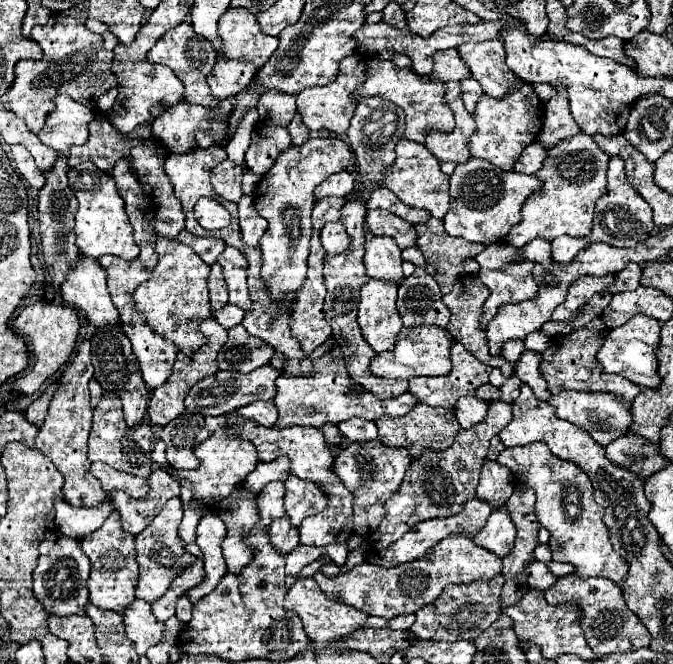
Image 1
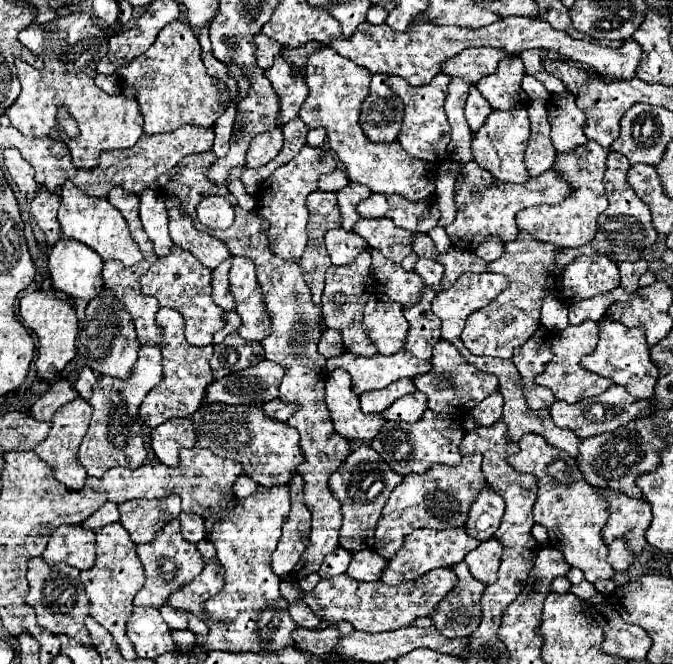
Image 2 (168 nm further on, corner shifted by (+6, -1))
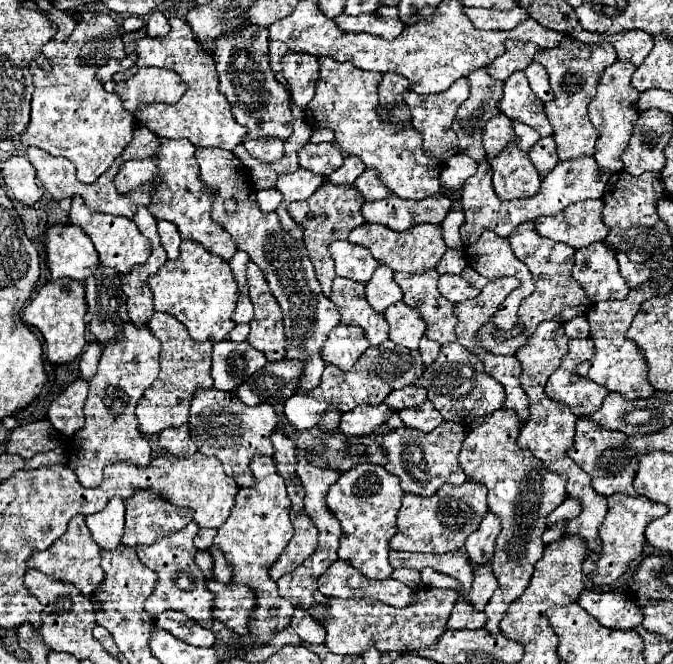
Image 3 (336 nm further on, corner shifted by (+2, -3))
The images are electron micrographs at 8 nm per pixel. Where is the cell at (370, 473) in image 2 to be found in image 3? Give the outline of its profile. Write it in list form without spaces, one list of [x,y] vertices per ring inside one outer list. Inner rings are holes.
[[[359,464],[353,470],[339,476],[339,480],[329,488],[327,508],[335,514],[341,524],[341,546],[339,560],[345,560],[357,568],[367,578],[385,580],[391,576],[393,568],[389,566],[389,538],[397,532],[397,510],[401,508],[403,490],[399,478],[389,474],[385,468],[375,464]]]

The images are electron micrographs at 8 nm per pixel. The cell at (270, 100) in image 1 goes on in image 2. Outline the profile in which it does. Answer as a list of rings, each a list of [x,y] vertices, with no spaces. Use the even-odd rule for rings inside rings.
[[[277,54],[275,64],[265,70],[265,78],[271,80],[273,90],[279,96],[279,122],[285,124],[287,120],[295,118],[301,104],[307,98],[307,86],[303,76],[293,76],[291,66],[283,60],[281,54]]]

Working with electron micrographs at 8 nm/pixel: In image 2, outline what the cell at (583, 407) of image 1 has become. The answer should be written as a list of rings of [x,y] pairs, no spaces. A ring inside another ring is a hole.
[[[613,384],[603,394],[593,396],[593,398],[585,398],[577,404],[565,404],[563,400],[557,400],[549,410],[551,410],[551,418],[557,426],[573,430],[579,438],[589,438],[589,436],[597,436],[597,434],[603,434],[603,432],[617,430],[619,426],[625,426],[631,420],[649,416],[651,400],[635,400],[625,388]]]

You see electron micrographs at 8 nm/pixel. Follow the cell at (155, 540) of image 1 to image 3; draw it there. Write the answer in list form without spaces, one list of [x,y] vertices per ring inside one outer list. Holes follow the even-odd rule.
[[[189,522],[183,530],[171,534],[171,536],[165,536],[149,546],[137,546],[137,556],[139,560],[155,570],[159,574],[159,582],[155,586],[155,592],[151,594],[151,598],[145,602],[145,610],[151,614],[151,616],[157,616],[165,610],[179,610],[183,614],[187,614],[191,620],[195,620],[197,624],[213,630],[215,634],[215,642],[223,642],[225,646],[233,646],[233,648],[241,648],[241,636],[239,634],[233,634],[233,630],[229,630],[227,626],[221,626],[221,622],[213,622],[213,594],[209,592],[209,588],[205,586],[205,576],[201,570],[197,570],[197,564],[195,564],[195,552],[197,548],[193,546],[193,538],[197,534],[199,526],[197,522]]]

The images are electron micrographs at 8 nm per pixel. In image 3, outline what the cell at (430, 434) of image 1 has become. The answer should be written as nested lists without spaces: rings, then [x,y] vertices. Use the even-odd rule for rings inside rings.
[[[443,422],[433,432],[419,432],[415,428],[397,428],[383,436],[383,450],[389,458],[385,470],[399,478],[403,492],[417,496],[433,496],[443,484],[461,486],[467,476],[457,462],[457,454],[465,440],[461,424]]]

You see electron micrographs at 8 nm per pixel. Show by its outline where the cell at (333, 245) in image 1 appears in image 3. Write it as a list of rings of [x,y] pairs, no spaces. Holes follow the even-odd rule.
[[[347,240],[343,242],[333,242],[329,246],[331,256],[335,260],[335,270],[337,276],[367,284],[369,278],[373,276],[373,270],[377,270],[379,262],[365,250],[363,246],[355,246]]]

